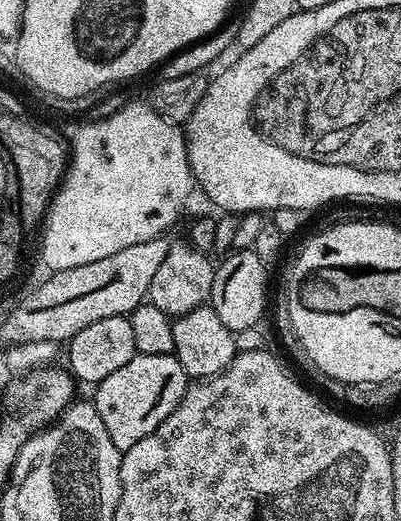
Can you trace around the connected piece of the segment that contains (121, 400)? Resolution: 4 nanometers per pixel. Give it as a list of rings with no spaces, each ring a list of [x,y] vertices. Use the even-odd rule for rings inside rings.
[[[137,353],[126,363],[126,367],[118,367],[111,375],[106,375],[99,385],[95,386],[94,404],[98,415],[102,415],[102,423],[106,423],[106,432],[114,447],[121,451],[134,447],[138,439],[146,439],[174,407],[187,391],[190,378],[182,371],[182,363],[178,363],[175,355],[146,355]]]

